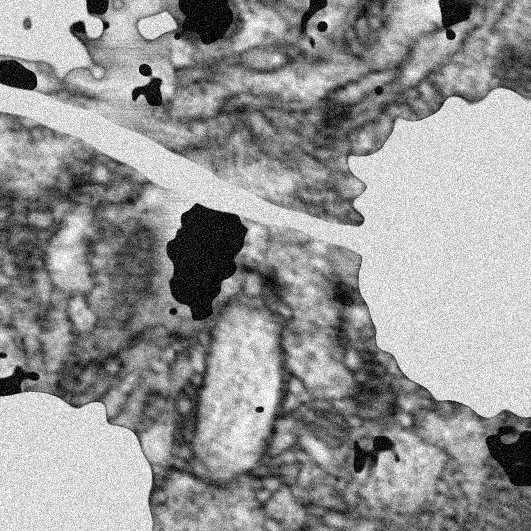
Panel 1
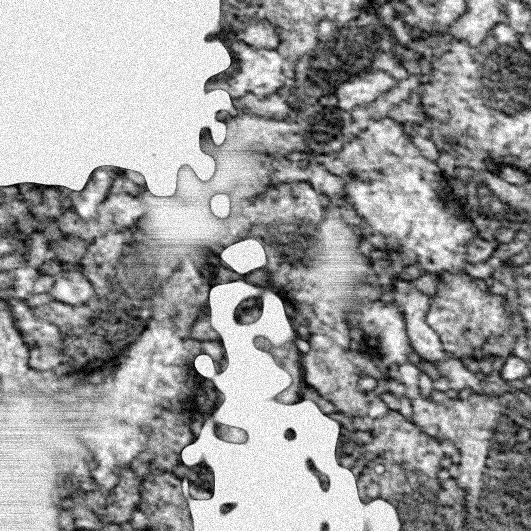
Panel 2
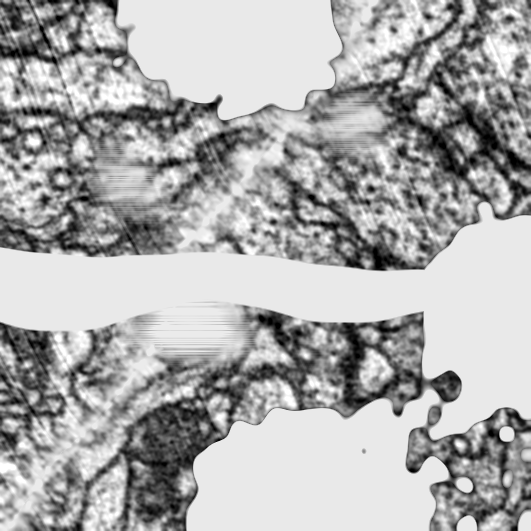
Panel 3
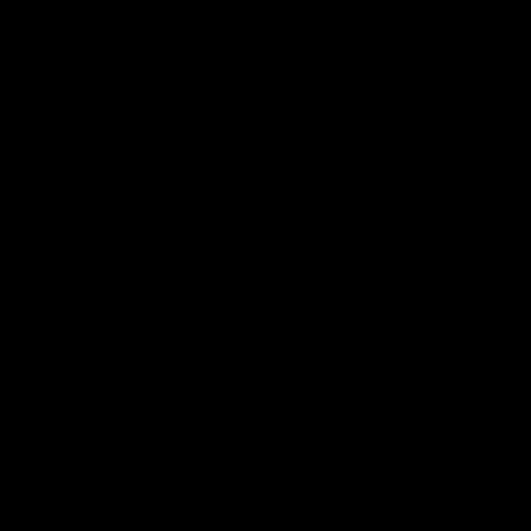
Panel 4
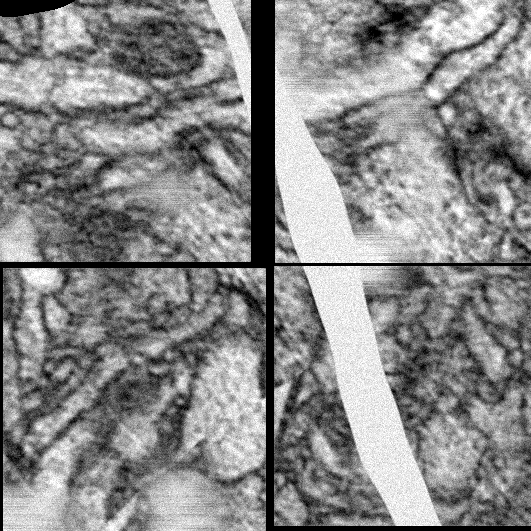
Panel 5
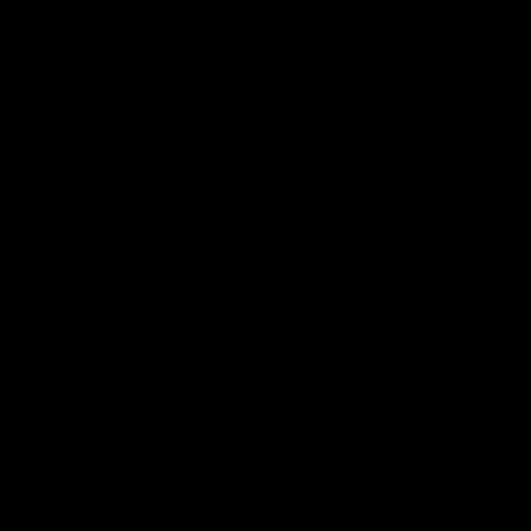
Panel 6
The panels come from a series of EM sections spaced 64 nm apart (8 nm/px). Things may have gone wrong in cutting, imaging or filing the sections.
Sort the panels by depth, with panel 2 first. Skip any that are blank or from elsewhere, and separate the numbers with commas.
2, 1, 5, 3

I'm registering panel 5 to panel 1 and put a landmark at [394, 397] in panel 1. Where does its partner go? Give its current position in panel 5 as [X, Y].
[442, 377]

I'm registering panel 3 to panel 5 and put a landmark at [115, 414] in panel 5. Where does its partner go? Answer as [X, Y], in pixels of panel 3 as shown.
[161, 447]

